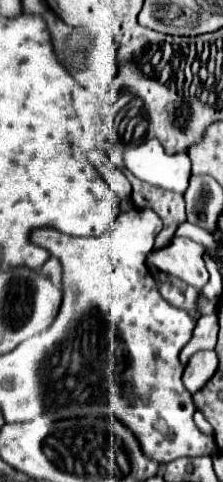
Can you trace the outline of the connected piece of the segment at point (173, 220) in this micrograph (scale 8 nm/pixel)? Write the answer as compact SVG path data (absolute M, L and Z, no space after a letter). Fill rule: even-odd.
M129 179L129 181L133 185L131 199L133 199L135 207L155 209L163 221L163 229L159 231L159 235L155 239L155 247L161 249L161 247L169 245L169 241L173 239L173 235L177 231L177 225L181 225L185 221L183 195L169 193L167 189L161 189L157 185L151 185L145 181L137 181L137 179Z

